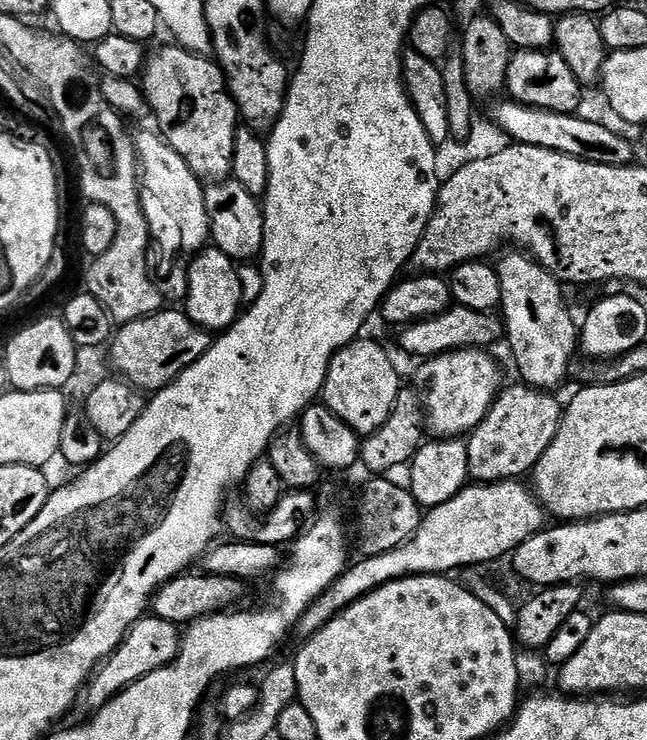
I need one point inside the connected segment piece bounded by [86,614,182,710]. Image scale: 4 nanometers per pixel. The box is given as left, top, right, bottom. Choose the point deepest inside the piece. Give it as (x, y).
(152, 643)

